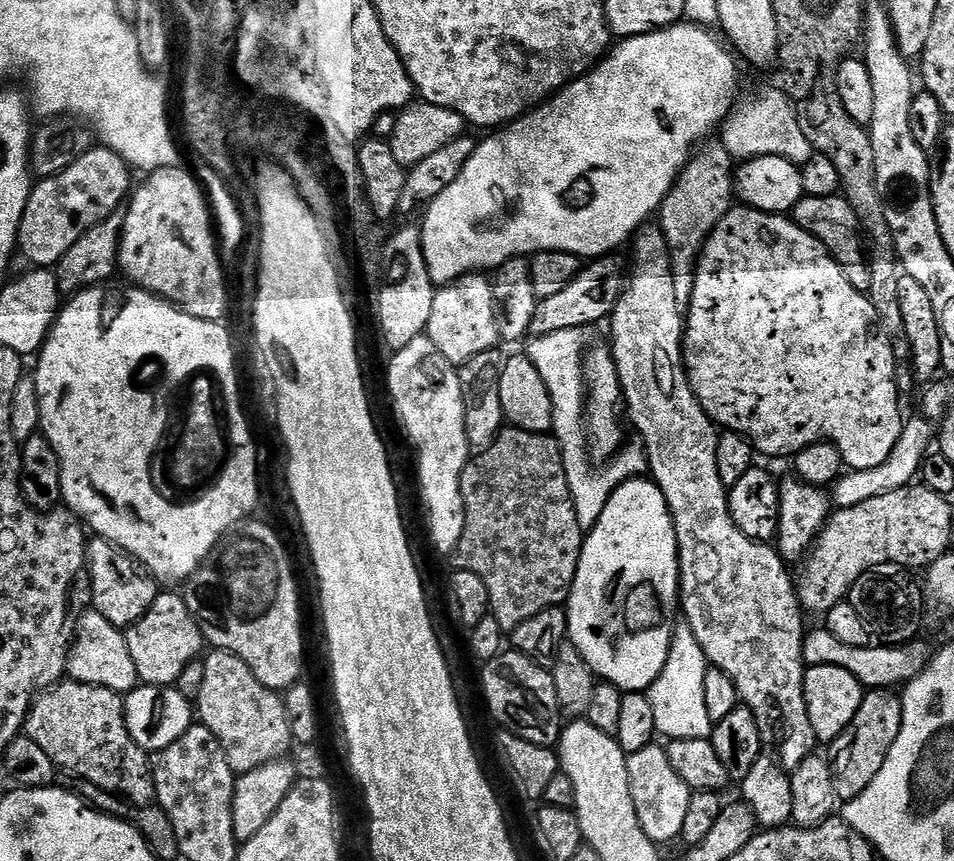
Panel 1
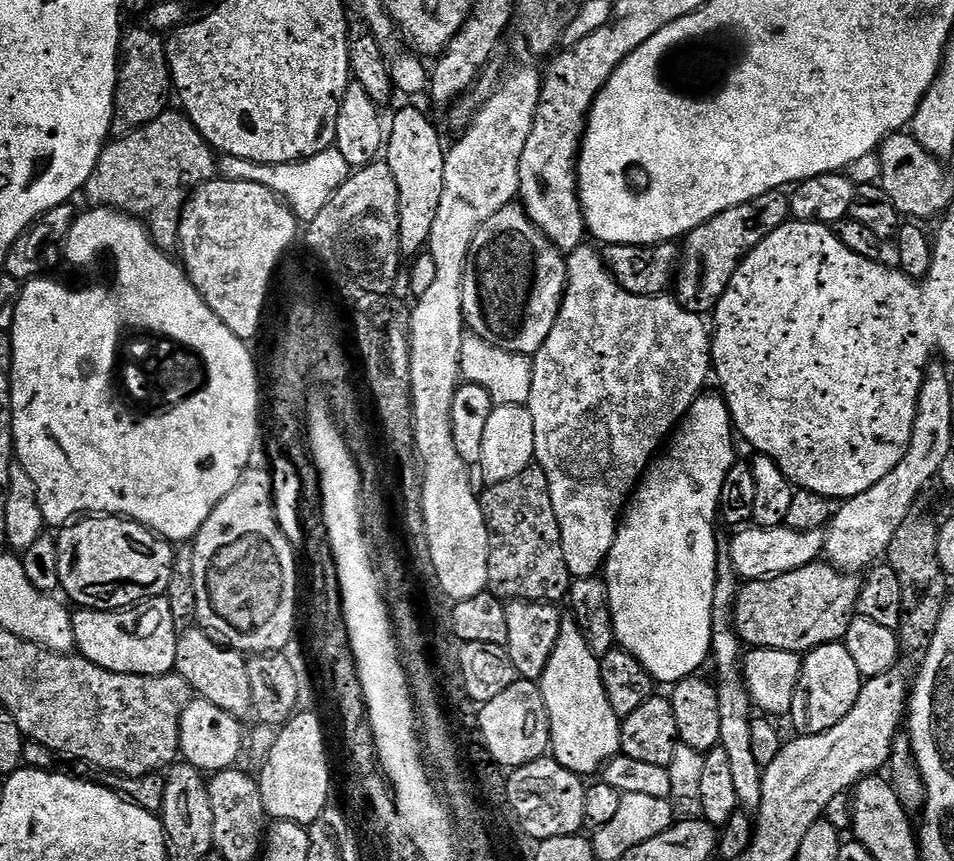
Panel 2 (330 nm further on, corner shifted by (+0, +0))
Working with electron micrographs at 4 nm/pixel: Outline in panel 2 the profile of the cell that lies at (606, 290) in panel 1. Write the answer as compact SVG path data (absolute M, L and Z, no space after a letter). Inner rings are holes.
M777 190L767 192L758 198L754 198L745 204L734 206L714 218L710 218L702 226L698 226L694 231L688 233L682 240L682 251L678 256L678 267L674 273L674 299L680 307L690 310L695 316L707 317L715 313L716 304L722 298L730 278L736 272L740 261L757 248L760 243L767 238L778 226L789 223L790 220L790 200L783 191Z

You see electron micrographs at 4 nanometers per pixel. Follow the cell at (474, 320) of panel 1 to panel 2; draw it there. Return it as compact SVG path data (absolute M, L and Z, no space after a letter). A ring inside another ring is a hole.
M519 203L508 204L502 210L498 210L494 218L482 225L478 234L474 234L474 242L468 251L462 282L462 310L467 331L508 352L518 352L521 356L529 358L535 357L542 342L550 338L550 330L554 330L554 322L564 300L564 287L567 285L568 261L565 253L559 252L536 229L534 222Z

